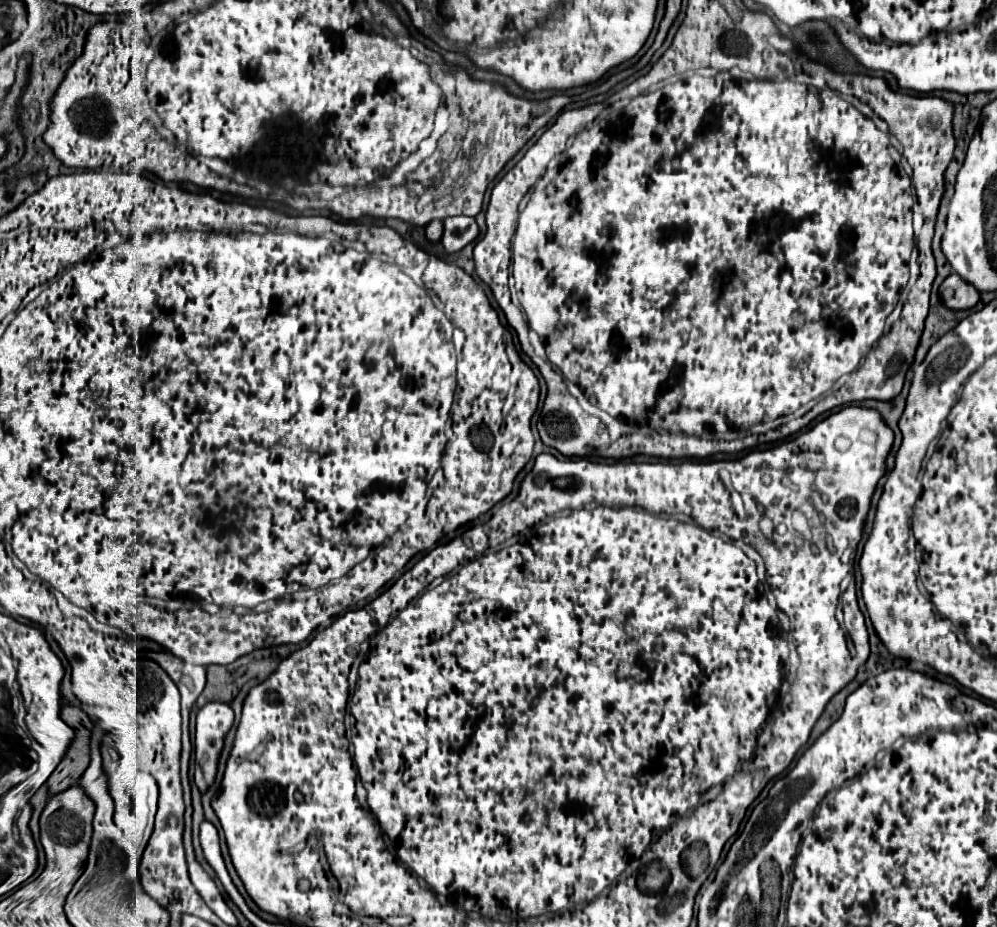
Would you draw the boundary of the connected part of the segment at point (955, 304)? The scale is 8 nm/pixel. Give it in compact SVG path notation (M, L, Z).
M949 274L939 286L943 306L949 310L969 310L979 302L979 292L973 286L967 286L957 274Z

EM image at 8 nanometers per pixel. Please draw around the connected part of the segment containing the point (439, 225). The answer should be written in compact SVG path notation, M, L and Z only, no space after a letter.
M435 220L435 222L427 224L425 236L427 236L431 242L439 242L439 240L441 240L441 234L443 234L443 222L441 222L441 220Z

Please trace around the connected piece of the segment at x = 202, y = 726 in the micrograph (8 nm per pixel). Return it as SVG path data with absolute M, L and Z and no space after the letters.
M207 702L197 714L194 783L201 793L213 784L223 736L233 724L233 710L223 702Z

